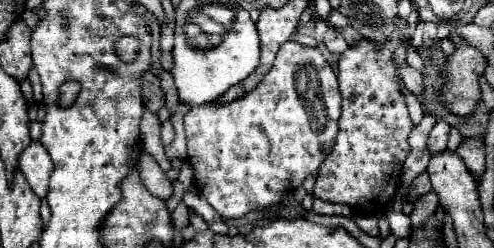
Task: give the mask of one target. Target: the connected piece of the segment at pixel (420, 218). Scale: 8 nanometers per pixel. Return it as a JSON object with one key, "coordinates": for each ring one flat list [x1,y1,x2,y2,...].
{"coordinates":[[426,193,424,197,416,199,414,209,412,209,412,215,410,215,410,219,412,219,412,229,424,225,424,223,436,213,436,209,438,209,436,193]]}

